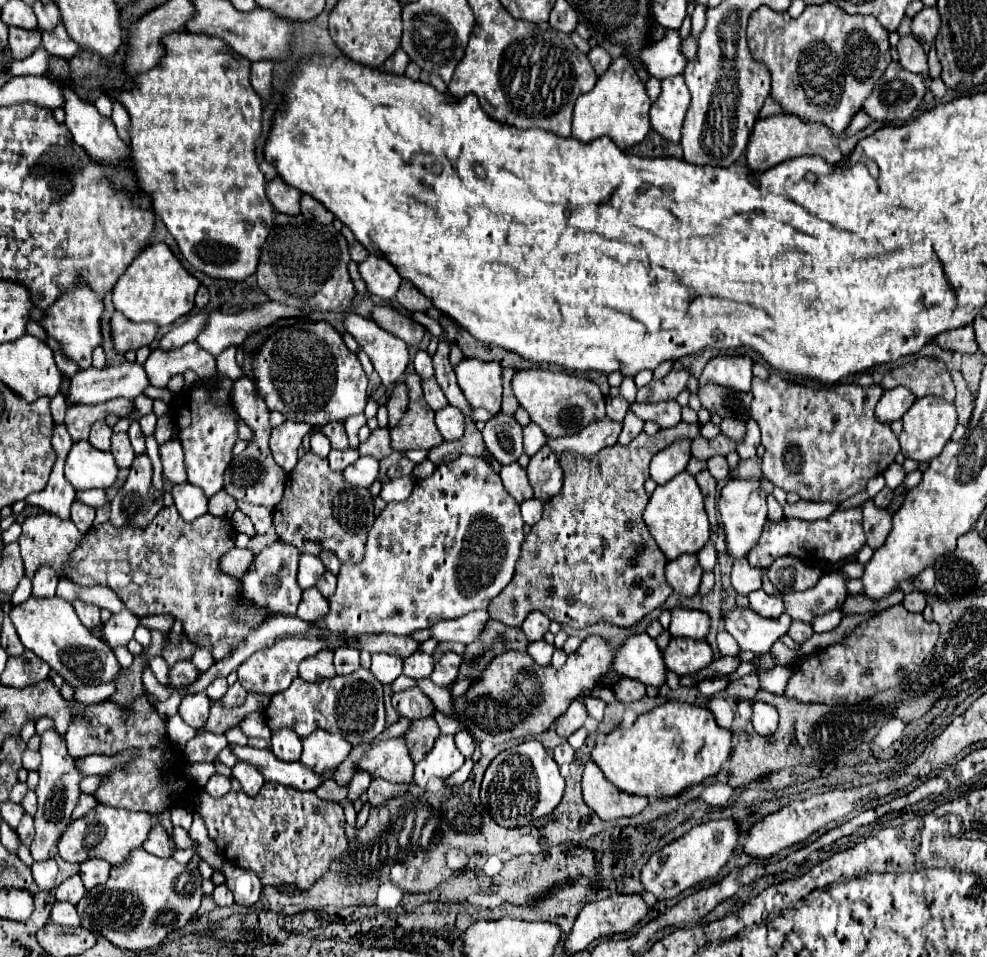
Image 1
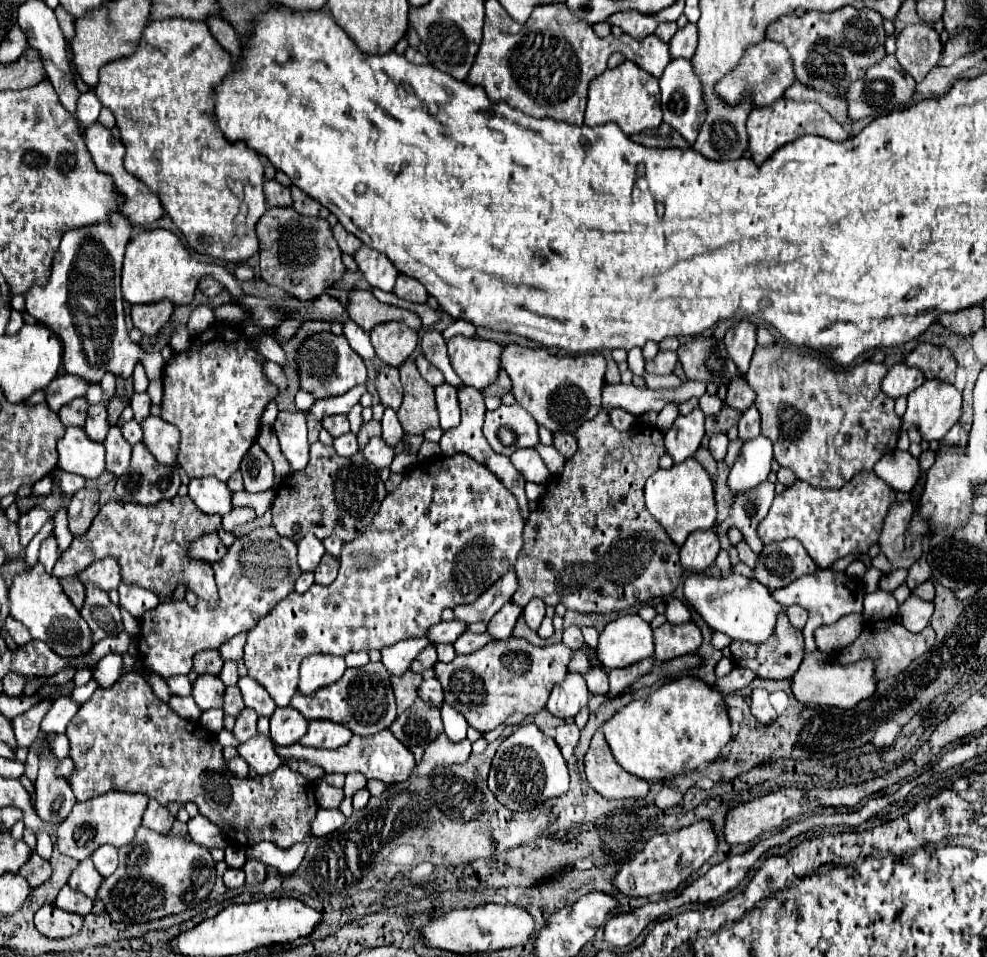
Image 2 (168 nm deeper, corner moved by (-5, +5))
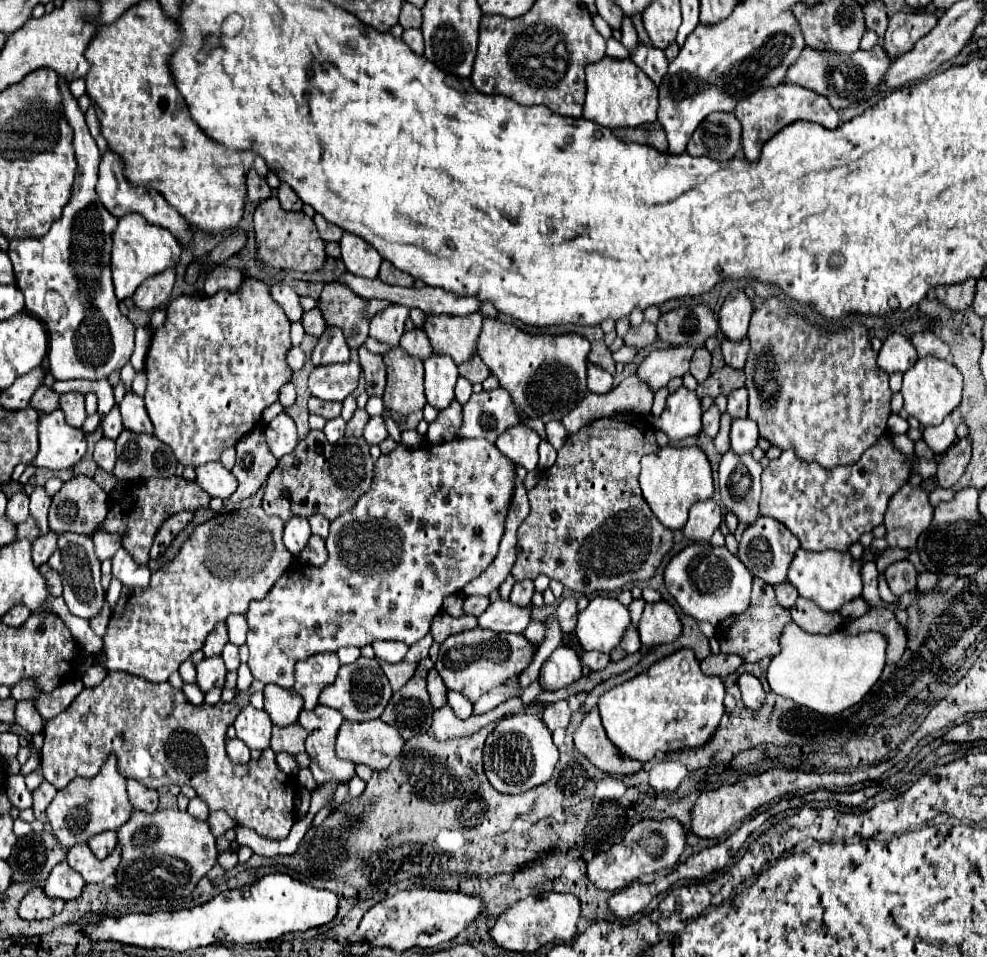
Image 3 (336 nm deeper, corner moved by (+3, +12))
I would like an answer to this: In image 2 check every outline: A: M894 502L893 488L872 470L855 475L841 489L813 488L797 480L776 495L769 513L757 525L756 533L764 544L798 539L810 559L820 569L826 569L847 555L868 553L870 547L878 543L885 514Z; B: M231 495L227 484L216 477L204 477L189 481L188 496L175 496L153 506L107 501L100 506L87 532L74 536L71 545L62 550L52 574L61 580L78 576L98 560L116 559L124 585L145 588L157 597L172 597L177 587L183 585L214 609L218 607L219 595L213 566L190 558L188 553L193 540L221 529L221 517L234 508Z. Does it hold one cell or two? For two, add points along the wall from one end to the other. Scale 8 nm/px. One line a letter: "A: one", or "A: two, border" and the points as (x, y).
A: one
B: two, border (187, 496), (199, 509), (221, 516)

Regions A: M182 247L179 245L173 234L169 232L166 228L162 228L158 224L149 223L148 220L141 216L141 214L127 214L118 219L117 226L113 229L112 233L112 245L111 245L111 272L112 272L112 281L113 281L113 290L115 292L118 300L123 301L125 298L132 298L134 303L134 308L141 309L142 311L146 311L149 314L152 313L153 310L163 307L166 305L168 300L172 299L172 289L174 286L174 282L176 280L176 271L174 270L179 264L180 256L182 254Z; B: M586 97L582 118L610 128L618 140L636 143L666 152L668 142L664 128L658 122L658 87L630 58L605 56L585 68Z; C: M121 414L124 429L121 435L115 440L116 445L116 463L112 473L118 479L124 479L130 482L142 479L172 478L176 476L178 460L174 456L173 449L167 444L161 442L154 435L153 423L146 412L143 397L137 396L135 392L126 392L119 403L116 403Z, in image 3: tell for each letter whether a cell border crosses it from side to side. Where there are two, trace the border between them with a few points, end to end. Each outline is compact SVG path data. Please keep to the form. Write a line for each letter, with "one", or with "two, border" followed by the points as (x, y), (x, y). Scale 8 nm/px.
A: two, border (173, 269), (168, 268), (147, 278), (134, 291), (132, 297)
B: two, border (657, 121), (642, 123), (636, 127), (616, 127), (612, 130)
C: two, border (124, 428), (139, 432), (153, 434)

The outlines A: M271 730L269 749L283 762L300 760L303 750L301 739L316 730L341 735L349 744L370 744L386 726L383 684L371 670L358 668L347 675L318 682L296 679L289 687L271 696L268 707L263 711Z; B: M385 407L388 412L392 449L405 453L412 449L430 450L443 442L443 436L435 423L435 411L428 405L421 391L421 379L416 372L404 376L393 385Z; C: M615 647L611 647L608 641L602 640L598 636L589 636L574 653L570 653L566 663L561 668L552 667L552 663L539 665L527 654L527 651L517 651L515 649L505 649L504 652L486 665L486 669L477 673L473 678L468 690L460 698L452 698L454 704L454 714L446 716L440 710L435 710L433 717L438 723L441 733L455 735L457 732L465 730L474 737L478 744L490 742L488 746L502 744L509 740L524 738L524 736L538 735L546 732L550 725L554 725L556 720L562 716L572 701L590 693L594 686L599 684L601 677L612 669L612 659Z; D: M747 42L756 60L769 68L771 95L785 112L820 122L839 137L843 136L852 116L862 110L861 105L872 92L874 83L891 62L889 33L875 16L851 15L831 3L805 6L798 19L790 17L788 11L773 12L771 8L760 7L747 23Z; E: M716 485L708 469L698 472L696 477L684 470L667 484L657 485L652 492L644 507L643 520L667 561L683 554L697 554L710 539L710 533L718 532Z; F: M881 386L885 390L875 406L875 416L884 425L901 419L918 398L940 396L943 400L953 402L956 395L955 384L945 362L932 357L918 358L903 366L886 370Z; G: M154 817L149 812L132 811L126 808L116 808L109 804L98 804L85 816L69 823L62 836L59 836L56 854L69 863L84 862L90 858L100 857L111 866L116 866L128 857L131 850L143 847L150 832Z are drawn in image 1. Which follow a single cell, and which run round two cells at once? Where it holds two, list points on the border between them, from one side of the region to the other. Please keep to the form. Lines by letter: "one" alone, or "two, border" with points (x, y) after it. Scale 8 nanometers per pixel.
A: two, border (271, 731), (282, 726), (290, 727), (301, 738)
B: two, border (402, 380), (407, 390), (407, 407), (395, 424), (389, 428)
C: one
D: one
E: two, border (695, 477), (695, 482), (702, 495), (704, 511), (711, 531)
F: two, border (885, 389), (903, 385), (916, 398)
G: one

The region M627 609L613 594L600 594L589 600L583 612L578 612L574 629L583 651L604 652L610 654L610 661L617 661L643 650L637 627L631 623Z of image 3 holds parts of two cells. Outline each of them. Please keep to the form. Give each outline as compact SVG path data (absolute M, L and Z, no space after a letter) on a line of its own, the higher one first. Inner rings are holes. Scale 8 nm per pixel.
M600 594L589 600L583 612L578 612L578 620L574 629L583 651L610 654L613 648L621 642L621 638L628 631L628 626L632 624L627 609L613 594Z
M630 624L619 645L613 648L610 653L610 661L622 660L625 656L639 653L640 650L643 650L643 645L640 641L637 627L635 627L635 624Z

